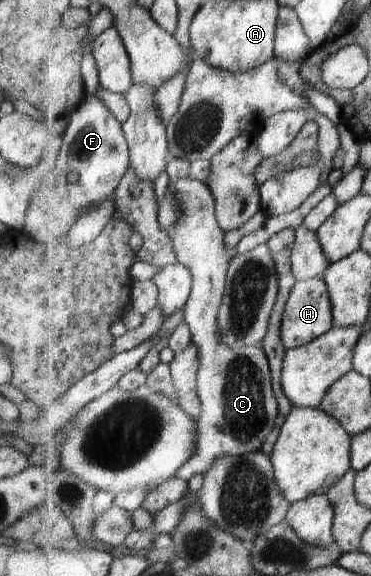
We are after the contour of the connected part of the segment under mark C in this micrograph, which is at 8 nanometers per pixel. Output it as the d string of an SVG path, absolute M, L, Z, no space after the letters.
M191 177L180 180L168 180L166 193L173 195L173 199L177 201L177 209L179 209L179 217L174 226L171 226L167 231L170 233L171 241L174 245L175 251L178 255L178 260L184 266L187 266L192 271L192 276L194 277L193 289L188 299L188 302L184 307L185 319L184 321L188 323L192 333L192 341L197 346L199 355L200 355L200 370L198 373L198 394L202 403L202 414L200 420L198 421L198 452L192 457L191 461L187 462L181 470L178 471L177 477L183 478L184 480L189 481L193 475L204 475L211 469L211 466L214 466L214 461L221 456L240 456L245 454L253 453L254 451L259 451L262 449L263 444L266 439L269 437L271 430L274 429L276 424L276 419L278 418L278 397L274 392L274 383L272 379L272 369L270 368L269 359L266 356L266 353L263 351L261 345L259 346L247 346L240 348L232 348L227 346L222 341L222 332L218 331L218 313L222 307L222 301L225 295L226 283L227 283L227 274L229 274L231 259L235 257L235 251L233 248L225 247L223 239L225 239L225 231L218 224L218 219L216 218L216 199L212 194L212 191L209 189L206 183L202 181L193 179Z

